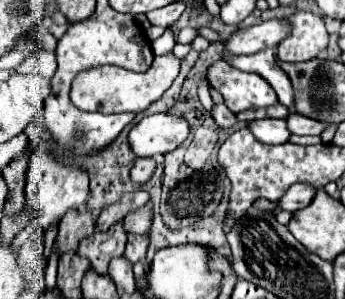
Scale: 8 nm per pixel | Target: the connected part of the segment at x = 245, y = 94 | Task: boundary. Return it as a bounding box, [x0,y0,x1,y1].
[208,59,278,113]

